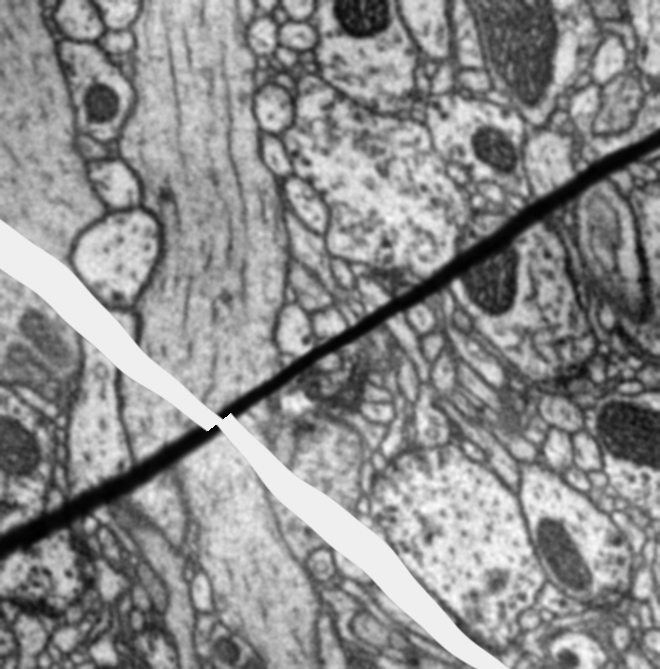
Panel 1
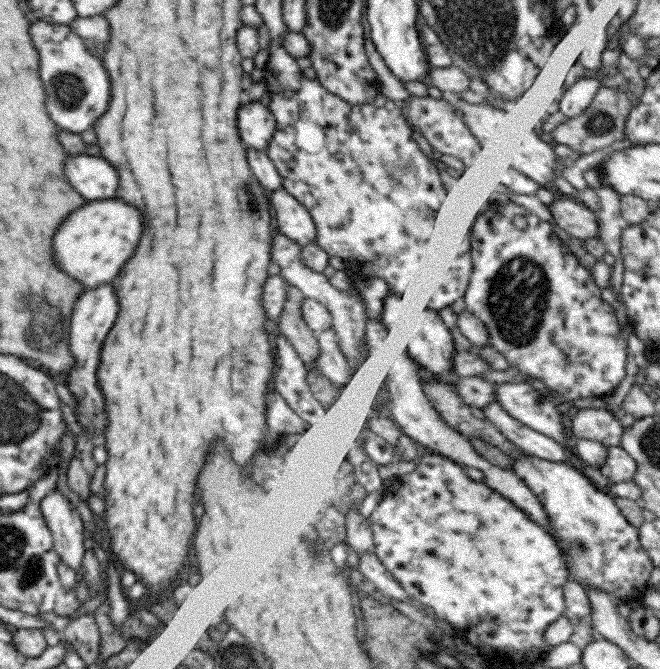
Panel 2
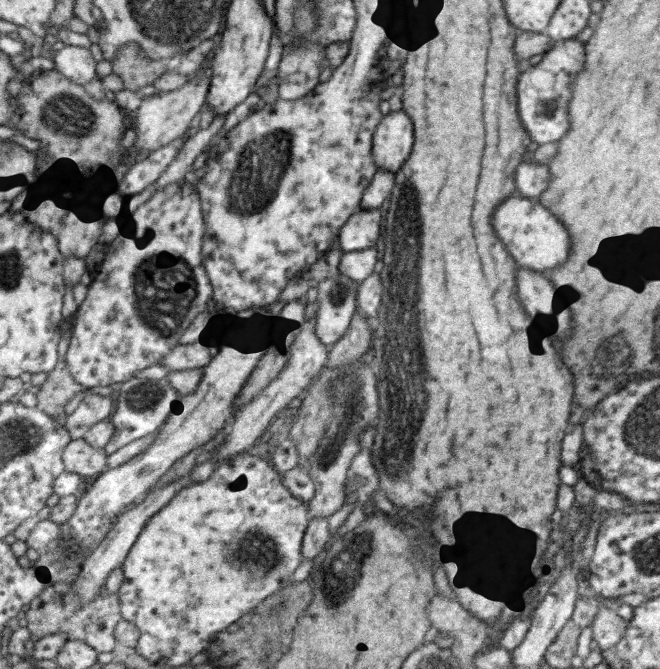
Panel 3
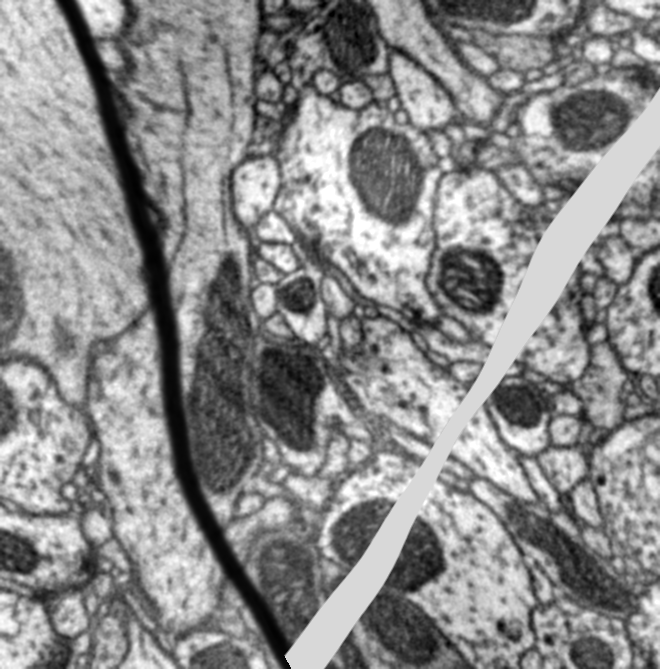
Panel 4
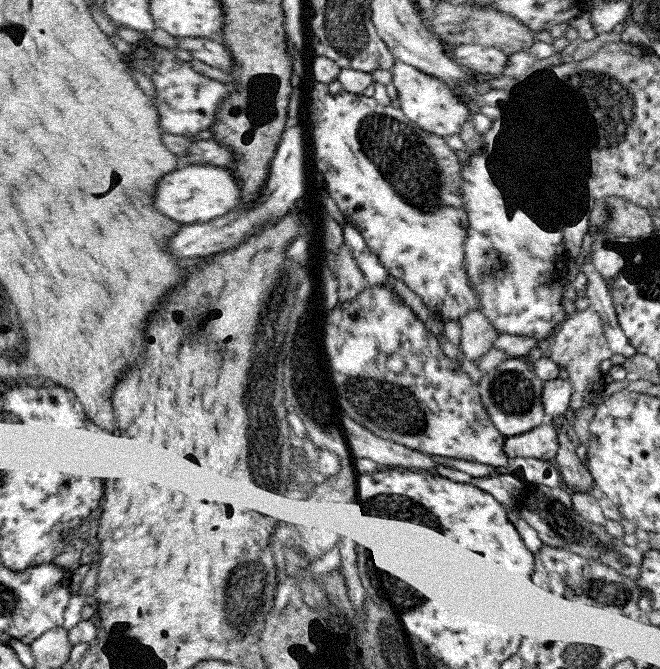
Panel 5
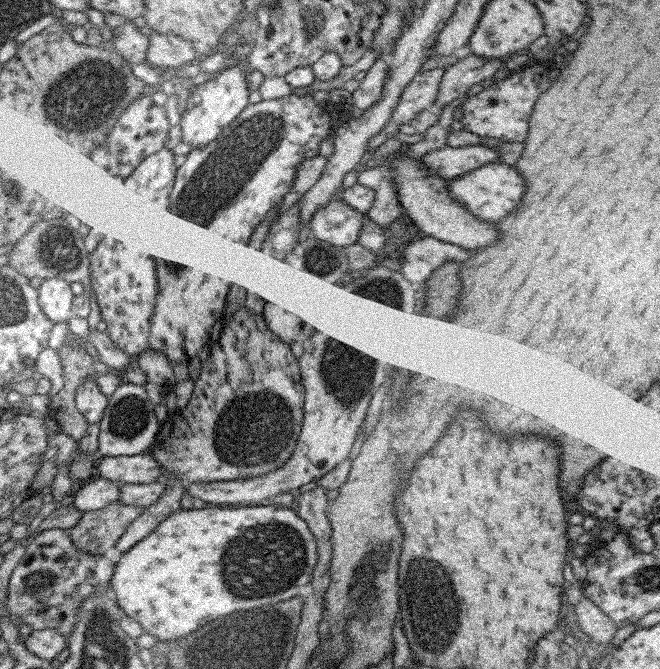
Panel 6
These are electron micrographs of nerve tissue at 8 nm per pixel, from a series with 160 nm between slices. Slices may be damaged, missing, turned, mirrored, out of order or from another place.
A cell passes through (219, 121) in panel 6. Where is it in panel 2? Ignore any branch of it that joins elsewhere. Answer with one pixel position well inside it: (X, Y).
(391, 11)

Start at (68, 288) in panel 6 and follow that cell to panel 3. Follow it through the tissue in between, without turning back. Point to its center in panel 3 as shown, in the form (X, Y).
(81, 230)

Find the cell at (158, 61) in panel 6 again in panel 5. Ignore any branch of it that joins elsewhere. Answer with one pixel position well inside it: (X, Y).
(484, 61)

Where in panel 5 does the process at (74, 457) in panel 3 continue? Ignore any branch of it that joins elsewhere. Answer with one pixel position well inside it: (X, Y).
(542, 442)

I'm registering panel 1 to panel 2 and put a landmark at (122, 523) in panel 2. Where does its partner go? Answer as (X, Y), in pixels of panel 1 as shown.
(115, 515)

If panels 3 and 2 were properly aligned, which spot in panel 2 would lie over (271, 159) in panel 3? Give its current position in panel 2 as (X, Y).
(379, 156)

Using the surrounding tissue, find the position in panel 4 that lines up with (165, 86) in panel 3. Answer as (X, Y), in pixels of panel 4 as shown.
(492, 81)

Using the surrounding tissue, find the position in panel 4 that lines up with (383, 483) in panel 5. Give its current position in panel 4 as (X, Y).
(370, 480)

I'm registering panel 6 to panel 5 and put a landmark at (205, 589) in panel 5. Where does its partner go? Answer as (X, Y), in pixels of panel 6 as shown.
(465, 582)

